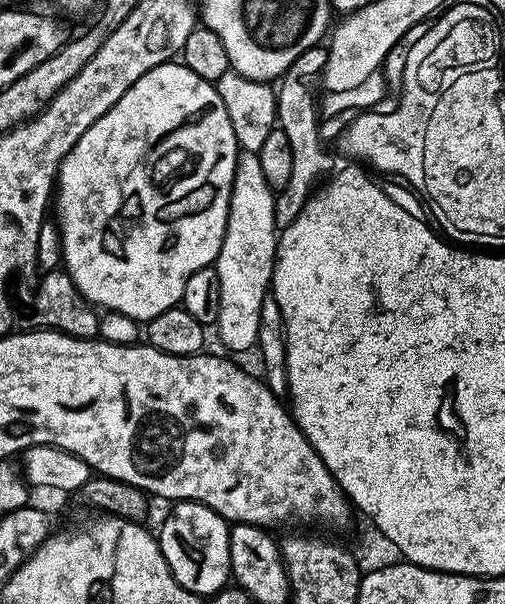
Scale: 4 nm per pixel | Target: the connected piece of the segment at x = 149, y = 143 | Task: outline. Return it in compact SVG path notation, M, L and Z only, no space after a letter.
M169 61L150 69L150 73L142 73L122 97L66 153L60 171L56 175L54 188L54 219L59 226L62 263L70 273L78 289L88 298L89 303L104 311L126 313L126 317L134 317L137 321L147 321L158 317L158 313L166 313L166 309L177 306L184 298L186 281L190 281L190 273L198 273L198 269L213 266L222 249L222 241L226 233L226 221L230 213L230 193L234 185L236 157L238 148L234 137L234 125L230 125L230 117L226 114L226 106L216 92L215 83L207 83L198 73L194 73L183 62Z

